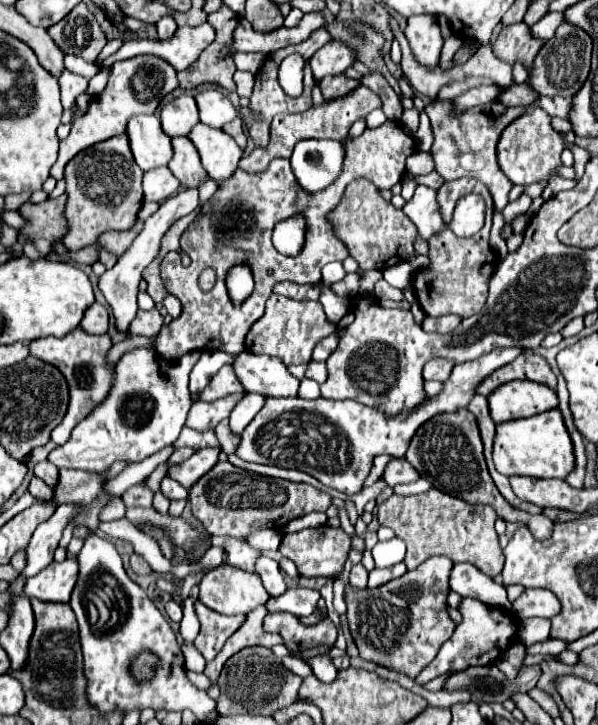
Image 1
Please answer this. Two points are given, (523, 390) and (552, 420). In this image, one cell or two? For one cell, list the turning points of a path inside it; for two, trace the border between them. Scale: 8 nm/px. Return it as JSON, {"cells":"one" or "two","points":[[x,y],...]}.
{"cells":"two","points":[[496,424],[514,421],[515,419],[525,419],[525,417],[529,418],[533,415],[558,408]]}

